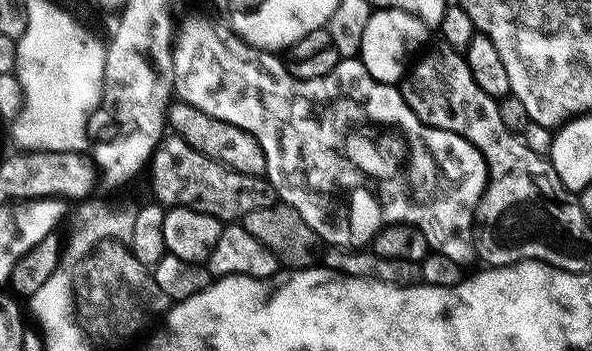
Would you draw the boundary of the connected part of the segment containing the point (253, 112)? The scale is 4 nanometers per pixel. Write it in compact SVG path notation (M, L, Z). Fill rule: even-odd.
M192 16L192 17L190 17L190 18L189 18L189 20L188 20L188 21L186 21L186 22L185 22L185 24L184 24L184 25L182 25L182 26L181 26L181 28L180 28L180 29L179 29L179 28L178 28L178 27L177 27L177 28L176 28L176 29L175 29L175 32L174 32L174 43L173 43L173 46L172 46L172 52L173 52L173 66L174 66L174 82L173 82L173 86L174 86L174 88L175 88L175 95L176 95L176 96L177 96L177 97L179 97L179 99L180 99L180 100L181 100L181 101L183 101L183 103L185 103L185 104L189 104L189 105L190 105L190 106L194 106L194 107L195 107L195 108L197 108L197 109L198 109L198 110L202 110L202 114L210 114L210 118L222 118L222 122L230 122L230 126L238 126L238 127L239 127L239 128L241 128L241 129L242 129L242 130L246 130L246 131L247 131L247 132L249 132L249 133L250 133L250 134L254 134L254 138L258 138L258 146L262 146L262 154L266 154L266 166L267 166L267 167L268 167L268 171L267 171L267 173L266 173L266 179L268 179L268 181L270 181L270 183L272 183L272 185L273 185L273 186L274 186L274 190L275 190L275 191L276 191L276 195L277 195L277 197L279 197L279 199L280 199L280 200L281 200L281 201L283 201L283 203L285 203L285 204L288 204L288 205L290 205L290 207L292 207L292 208L293 208L293 209L294 209L294 210L298 210L298 214L302 214L302 218L306 218L306 222L310 222L310 226L311 226L311 227L312 227L312 229L313 229L313 230L314 230L314 231L316 231L316 232L317 232L317 234L319 234L319 235L320 235L320 239L321 239L321 241L323 241L323 243L324 243L324 244L325 244L325 245L328 245L328 246L335 246L335 247L337 247L337 248L350 248L350 249L353 249L353 250L360 250L360 249L363 249L363 248L364 248L364 247L365 247L365 246L368 246L368 245L371 245L371 242L372 242L372 240L373 240L373 239L374 239L374 237L376 237L376 233L377 233L377 232L379 232L379 231L380 231L380 229L382 229L382 228L385 228L385 227L386 227L386 225L387 225L387 224L412 224L412 225L413 225L413 226L415 226L415 228L417 228L417 229L418 229L418 230L422 230L422 234L426 234L426 242L427 242L427 243L428 243L428 246L429 246L429 249L431 249L431 251L434 251L434 252L437 252L437 253L438 253L438 254L446 254L446 258L454 258L454 262L458 262L458 263L459 263L459 264L462 264L462 265L465 265L465 266L468 266L468 265L471 265L471 264L470 264L470 262L471 262L471 260L473 260L473 261L475 261L475 260L476 260L476 259L477 259L477 255L476 255L476 245L475 245L475 243L474 243L474 213L475 213L475 211L476 211L476 207L477 207L477 206L478 206L478 202L479 202L479 201L480 201L480 195L482 195L482 194L483 194L483 192L484 192L484 188L485 188L485 187L486 187L486 186L487 186L487 185L488 185L488 180L470 180L470 176L468 176L468 170L470 170L470 168L468 168L468 166L470 166L470 164L468 164L468 154L466 154L466 152L464 152L464 150L466 150L466 148L469 148L469 146L470 146L470 145L472 145L472 144L471 144L471 143L470 143L470 142L466 142L466 138L462 138L462 137L461 137L461 136L459 136L459 135L458 135L458 134L450 134L450 133L449 133L449 132L447 132L447 134L442 134L442 130L440 130L440 134L436 134L436 128L431 128L431 127L430 127L430 126L426 126L426 125L425 125L425 124L424 124L424 125L422 125L422 126L421 126L421 127L420 127L420 128L418 128L418 138L416 138L416 128L414 128L414 126L416 126L416 123L418 123L418 122L414 122L414 120L412 120L412 118L410 118L410 114L408 114L408 112L406 112L406 106L402 106L402 101L403 101L403 100L404 100L404 99L403 99L403 98L402 98L402 94L401 94L401 93L400 93L400 90L399 90L399 87L397 87L397 85L394 85L394 84L383 84L383 83L382 83L382 82L378 82L378 81L377 81L377 80L376 80L376 79L375 79L375 78L373 78L373 76L372 76L372 75L371 75L371 74L369 74L369 72L368 72L368 71L367 71L367 70L366 70L366 66L365 66L365 65L364 65L364 64L363 64L363 63L362 63L362 62L361 62L361 61L360 61L360 60L359 60L359 58L344 58L344 59L341 59L341 61L340 61L340 63L339 63L339 64L336 64L336 65L335 65L335 66L334 66L334 70L330 70L330 74L326 74L326 75L325 75L325 76L323 76L323 77L322 77L322 78L310 78L310 79L309 79L309 80L296 80L296 79L295 79L295 78L294 78L294 74L290 74L290 70L289 70L289 69L288 69L288 67L286 67L286 66L285 66L285 65L284 65L284 62L283 62L283 59L281 59L281 57L280 57L280 56L279 56L279 55L277 55L277 53L276 53L276 52L275 52L275 51L272 51L272 50L265 50L265 49L262 49L262 48L255 48L255 47L254 47L254 46L250 46L250 45L249 45L249 44L248 44L248 43L246 43L246 41L245 41L245 40L242 40L242 39L240 39L240 37L239 37L239 36L233 36L233 35L231 35L231 34L229 34L229 33L228 33L228 32L227 32L227 31L224 31L224 32L220 32L220 28L219 28L219 26L218 26L218 25L216 25L216 24L215 24L215 22L214 22L214 21L212 21L212 20L207 20L207 18L206 18L206 17L204 17L204 16ZM394 114L408 114L408 118L406 118L406 122L408 122L408 128L404 128L404 126L400 126L400 124L390 124L390 122L386 122L386 120L398 120L398 118L386 118L386 116L394 116ZM400 130L408 130L408 134L406 134L406 136L404 136L404 138L400 138ZM408 138L410 138L410 140L412 140L412 142L414 142L414 144L412 144L412 164L414 164L414 166L416 166L416 168L418 168L418 170L420 170L420 168L428 168L428 172L430 172L430 176L420 176L420 178L422 178L422 180L406 180L406 172L408 172L408 168L406 168L406 170L394 170L394 172L392 172L392 170L390 170L390 168L392 168L392 164L390 164L390 162L392 162L392 160L394 160L394 162L396 162L396 160L398 160L398 162L404 162L404 142L406 142L406 140L408 140ZM434 174L450 174L450 180L442 180L442 178L434 178Z

